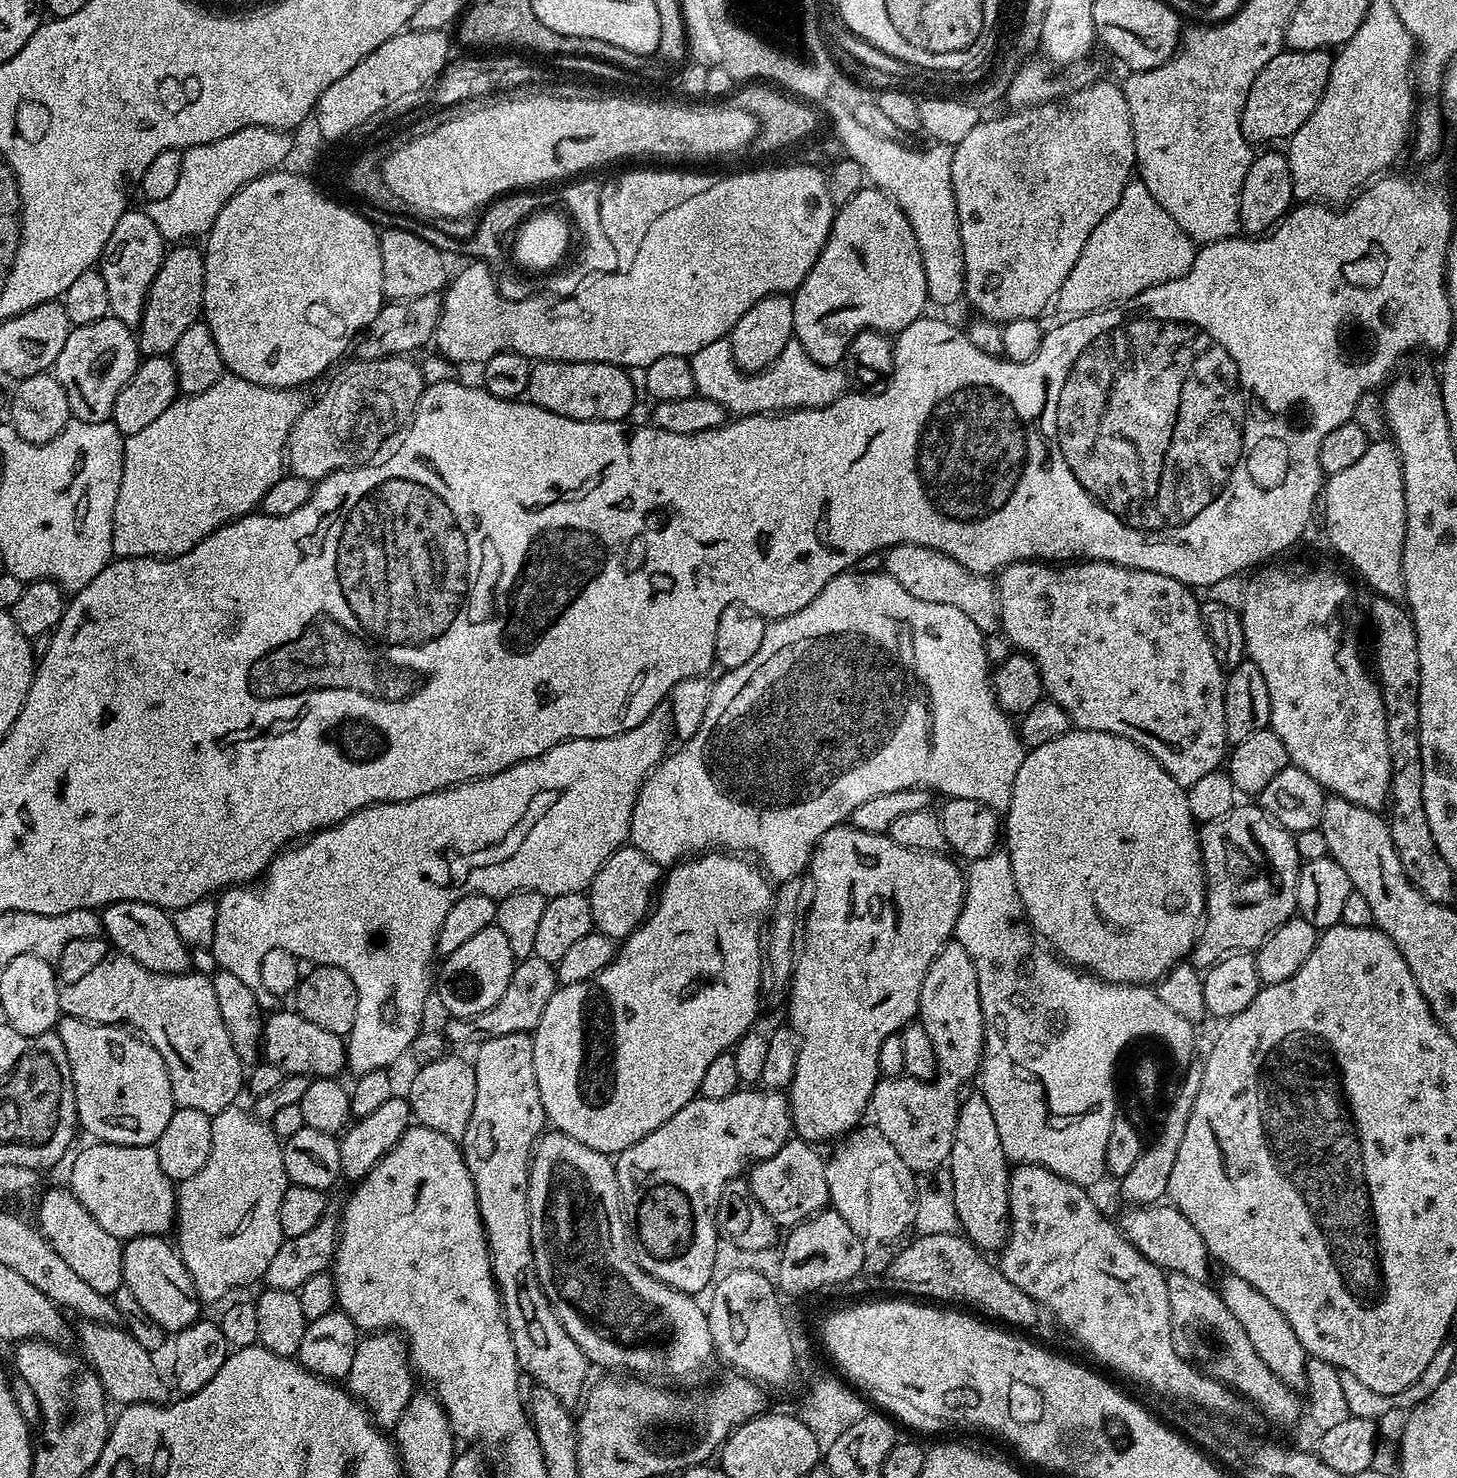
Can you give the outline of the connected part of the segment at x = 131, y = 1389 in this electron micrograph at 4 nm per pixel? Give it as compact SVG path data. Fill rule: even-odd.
M85 1320L79 1325L80 1344L84 1347L82 1356L90 1365L97 1378L102 1382L104 1391L109 1401L117 1400L117 1405L127 1406L129 1404L163 1404L169 1399L168 1388L156 1369L153 1353L148 1352L128 1333L127 1329L114 1324L98 1324L95 1320Z

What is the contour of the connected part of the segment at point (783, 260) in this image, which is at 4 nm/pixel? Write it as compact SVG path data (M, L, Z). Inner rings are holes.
M788 162L785 168L756 168L753 172L740 172L735 174L728 174L728 184L720 184L720 188L712 188L712 192L704 192L704 196L696 196L696 200L688 200L688 204L684 204L684 208L676 208L676 212L668 212L668 216L664 216L664 220L660 220L660 224L656 224L656 228L652 228L652 236L648 236L648 240L644 240L644 252L640 252L640 260L636 260L636 268L632 268L632 272L628 272L628 276L615 276L613 272L605 272L604 275L597 275L596 279L596 296L592 296L592 292L588 292L581 287L577 289L572 296L561 296L559 298L545 298L546 300L539 300L535 294L529 295L527 299L508 300L500 294L497 288L497 277L492 277L492 272L488 266L480 266L484 268L468 268L465 272L460 272L451 277L450 283L447 285L446 291L442 296L442 303L440 306L440 321L436 327L436 334L434 337L434 344L439 355L446 360L451 360L453 364L467 366L467 364L476 364L476 366L483 365L485 360L494 358L496 352L507 352L509 350L514 352L521 352L524 356L531 358L533 361L539 362L542 360L569 360L570 362L602 362L603 364L618 364L625 370L643 369L650 362L654 362L654 358L666 358L666 354L678 354L679 356L692 357L698 350L702 350L702 346L710 346L710 342L718 342L725 339L734 330L734 326L738 322L738 318L742 318L742 314L746 314L746 310L750 310L750 306L754 306L762 298L773 294L792 294L795 293L796 288L806 278L806 274L810 274L810 270L814 266L814 262L818 258L818 254L822 250L822 246L826 242L826 238L832 229L832 217L834 215L834 205L830 194L828 193L828 182L825 173L819 167L810 164L798 164L795 162Z

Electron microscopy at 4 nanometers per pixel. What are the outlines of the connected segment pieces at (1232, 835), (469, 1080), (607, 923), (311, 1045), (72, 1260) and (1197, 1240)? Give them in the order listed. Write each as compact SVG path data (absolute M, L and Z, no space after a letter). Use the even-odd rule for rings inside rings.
M1244 803L1231 808L1222 818L1201 823L1198 828L1200 859L1204 866L1204 919L1190 960L1200 970L1213 968L1221 958L1234 952L1251 953L1260 948L1282 922L1297 915L1296 891L1302 861L1295 835L1273 820L1259 803Z
M445 1054L438 1062L430 1062L422 1066L415 1075L414 1082L407 1096L408 1105L412 1107L413 1121L421 1128L438 1130L438 1134L446 1134L451 1140L459 1141L466 1134L466 1126L470 1126L470 1114L474 1114L474 1070L472 1060L463 1060L460 1056Z
M625 846L619 848L598 870L598 874L592 880L592 884L586 890L588 905L595 931L601 932L602 935L608 936L613 942L623 941L625 936L629 936L632 931L638 927L650 911L650 896L648 892L655 893L658 885L662 880L661 865L655 864L642 850Z
M294 1010L276 1012L264 1022L262 1056L267 1063L278 1066L285 1074L307 1076L309 1078L336 1078L345 1071L348 1063L348 1049L345 1041L314 1022L306 1022Z
M67 1187L52 1188L40 1200L36 1208L38 1227L44 1233L48 1245L66 1262L66 1266L74 1269L74 1274L87 1282L98 1294L112 1296L124 1283L122 1274L122 1241L114 1238L114 1234L106 1234L98 1222L78 1202L76 1195Z
M1170 1202L1142 1204L1125 1207L1125 1212L1118 1219L1118 1227L1124 1236L1150 1262L1168 1272L1186 1274L1186 1278L1207 1281L1210 1257L1202 1234L1190 1226L1190 1218L1179 1212Z

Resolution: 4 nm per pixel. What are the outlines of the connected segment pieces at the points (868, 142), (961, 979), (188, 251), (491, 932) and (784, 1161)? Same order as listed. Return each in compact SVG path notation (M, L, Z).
M836 112L836 115L830 118L830 125L835 138L842 142L845 157L862 166L867 183L892 197L892 201L900 207L902 214L906 214L914 230L914 238L918 238L918 250L922 254L922 270L926 270L929 301L933 305L952 304L956 299L959 301L964 291L964 251L960 245L960 223L952 189L952 148L944 143L945 145L936 144L925 152L915 152L898 140L878 138L873 131L860 126L853 113L844 116L844 112Z
M949 942L936 955L920 991L918 1023L926 1026L930 1042L934 1042L936 1055L936 1077L933 1080L909 1080L907 1078L881 1078L874 1086L870 1105L870 1116L874 1124L898 1152L902 1161L915 1174L932 1174L947 1161L954 1142L954 1126L958 1122L958 1110L962 1099L960 1088L977 1079L980 1058L984 1054L984 1015L978 994L978 974L970 954L961 944Z
M172 246L164 253L164 261L154 278L154 282L148 291L144 317L140 320L138 329L138 343L140 351L145 357L167 356L178 346L178 338L192 324L201 319L204 306L204 253L197 248L180 248L184 246Z
M491 924L458 946L454 954L443 957L442 963L444 965L441 968L439 965L434 976L435 995L440 995L440 1004L449 1012L449 1017L467 1018L482 1014L482 1010L490 1010L490 1006L502 998L506 986L510 986L510 974L518 961L502 935L502 930Z
M789 1138L782 1150L778 1150L778 1154L755 1161L747 1173L752 1197L781 1229L791 1230L803 1220L808 1220L829 1207L826 1160L812 1148L815 1147L809 1141Z

